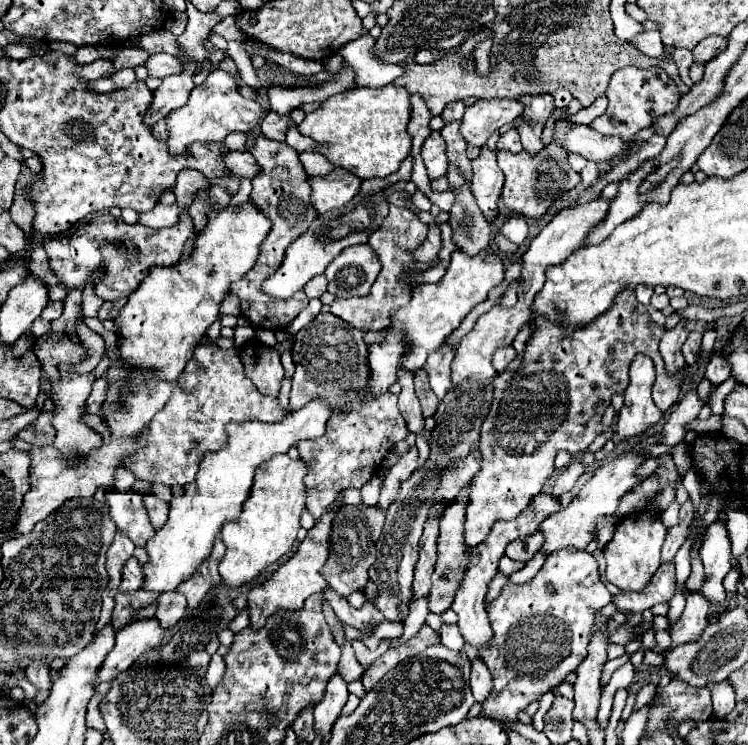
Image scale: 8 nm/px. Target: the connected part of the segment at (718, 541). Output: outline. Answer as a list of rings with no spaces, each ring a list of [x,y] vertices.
[[[721,520],[707,528],[701,546],[701,558],[705,566],[705,582],[695,592],[701,592],[701,596],[705,596],[705,600],[711,604],[719,604],[727,598],[723,578],[731,570],[731,540]]]

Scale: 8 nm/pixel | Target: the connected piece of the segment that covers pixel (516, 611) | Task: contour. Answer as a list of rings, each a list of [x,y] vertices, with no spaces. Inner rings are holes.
[[[575,548],[555,550],[531,582],[521,586],[503,586],[501,594],[487,604],[489,622],[495,632],[493,644],[491,648],[479,650],[493,676],[493,692],[481,704],[483,716],[489,716],[493,720],[517,720],[517,714],[521,710],[539,700],[545,692],[559,686],[569,672],[577,670],[577,666],[587,658],[587,644],[597,630],[595,610],[605,604],[609,604],[609,590],[599,580],[595,558],[589,552]]]

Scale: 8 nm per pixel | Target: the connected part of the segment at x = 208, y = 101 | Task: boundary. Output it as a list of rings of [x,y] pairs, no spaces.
[[[215,68],[201,86],[195,86],[191,90],[187,104],[169,112],[169,116],[165,118],[169,132],[167,146],[173,156],[187,156],[189,146],[193,142],[203,142],[203,144],[223,142],[225,136],[235,130],[239,132],[253,130],[261,122],[261,118],[263,118],[261,106],[255,100],[247,100],[239,94],[235,78],[229,72]]]

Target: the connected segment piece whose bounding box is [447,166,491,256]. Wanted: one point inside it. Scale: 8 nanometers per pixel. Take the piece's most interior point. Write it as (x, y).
(471, 234)

